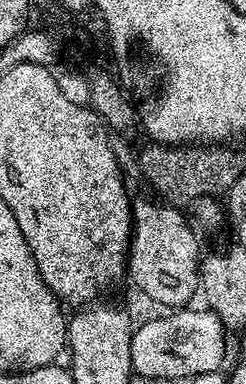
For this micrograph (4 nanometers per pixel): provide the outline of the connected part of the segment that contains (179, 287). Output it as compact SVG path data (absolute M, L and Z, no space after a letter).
M163 201L132 203L132 245L128 247L128 260L126 274L136 286L144 289L144 294L152 302L157 302L164 308L184 308L189 305L192 297L197 297L200 284L200 264L202 249L196 234L192 231L190 223L184 219L185 211L175 206L165 204Z

